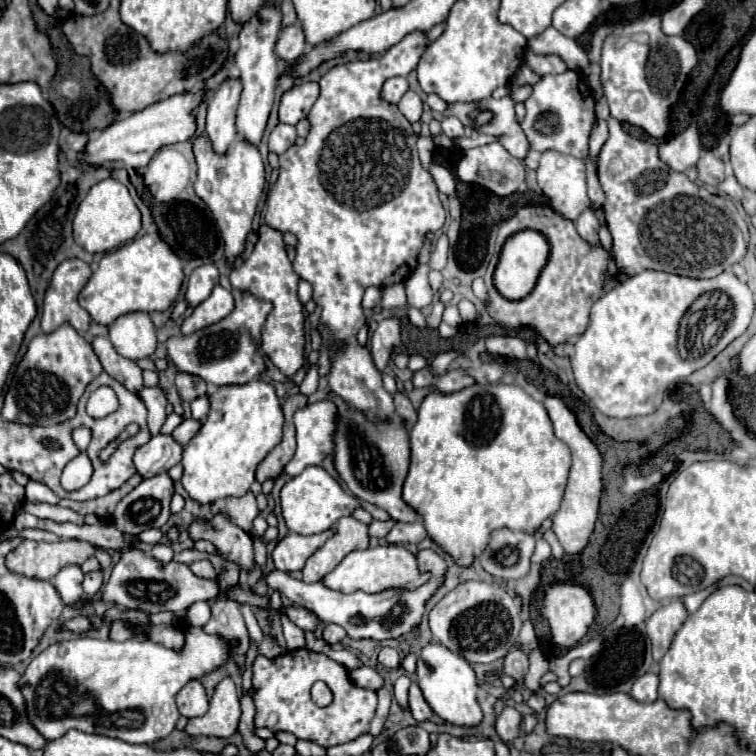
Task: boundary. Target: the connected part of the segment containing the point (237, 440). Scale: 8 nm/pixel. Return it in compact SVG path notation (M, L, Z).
M257 379L245 385L213 389L211 411L199 433L183 449L181 483L199 505L211 505L227 497L243 497L255 481L261 459L281 441L283 413L273 385Z

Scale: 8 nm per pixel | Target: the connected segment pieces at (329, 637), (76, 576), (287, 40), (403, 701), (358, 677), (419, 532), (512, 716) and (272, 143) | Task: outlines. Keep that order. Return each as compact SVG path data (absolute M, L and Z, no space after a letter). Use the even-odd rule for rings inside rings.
M327 625L325 631L323 631L323 639L325 639L329 645L339 643L339 641L345 639L345 637L347 637L347 633L345 633L345 629L339 627L339 625Z
M67 565L63 567L53 579L53 587L59 591L61 599L65 605L73 605L83 597L83 589L81 589L81 579L83 579L83 571L77 565Z
M289 25L283 27L275 45L275 53L283 61L293 61L305 51L305 33L301 31L301 25Z
M401 675L397 679L397 683L395 683L395 699L397 699L397 703L399 703L399 707L403 711L409 711L409 701L407 701L407 697L409 697L409 685L411 685L411 681L405 675Z
M359 667L359 669L351 671L349 675L351 675L353 683L357 683L363 689L381 689L383 687L383 677L371 667Z
M415 521L415 523L397 523L391 533L387 535L389 543L397 543L397 545L407 545L407 543L421 543L427 535L423 521Z
M505 707L503 713L497 717L497 733L503 741L511 741L519 735L521 713L515 707Z
M279 123L271 135L269 135L269 151L281 155L285 153L291 145L295 145L295 139L297 139L297 131L293 125L287 125L287 123Z

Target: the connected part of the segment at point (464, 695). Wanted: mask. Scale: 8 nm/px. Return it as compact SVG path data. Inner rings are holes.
M429 643L421 649L417 659L417 685L421 687L431 709L445 721L455 725L477 725L481 721L481 709L477 703L477 677L461 655L453 655L441 643Z

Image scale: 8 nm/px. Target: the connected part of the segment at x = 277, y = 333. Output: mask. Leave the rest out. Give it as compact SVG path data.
M263 223L259 227L259 241L253 249L253 253L249 255L249 259L231 271L229 275L233 289L237 291L251 291L255 297L261 297L265 301L273 303L273 311L267 317L267 323L263 327L263 343L261 343L261 351L269 357L269 361L287 377L293 377L301 367L303 367L303 345L305 345L305 337L303 337L303 313L299 307L299 299L297 299L297 283L299 283L299 275L293 271L291 261L287 257L287 249L285 249L285 241L283 241L283 233L269 227L267 223Z

